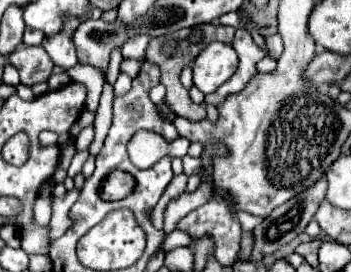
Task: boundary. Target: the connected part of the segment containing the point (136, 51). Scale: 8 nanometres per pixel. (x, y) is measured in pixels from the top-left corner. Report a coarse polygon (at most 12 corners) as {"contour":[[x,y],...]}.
{"contour":[[147,34],[131,38],[121,48],[123,58],[145,56]]}

